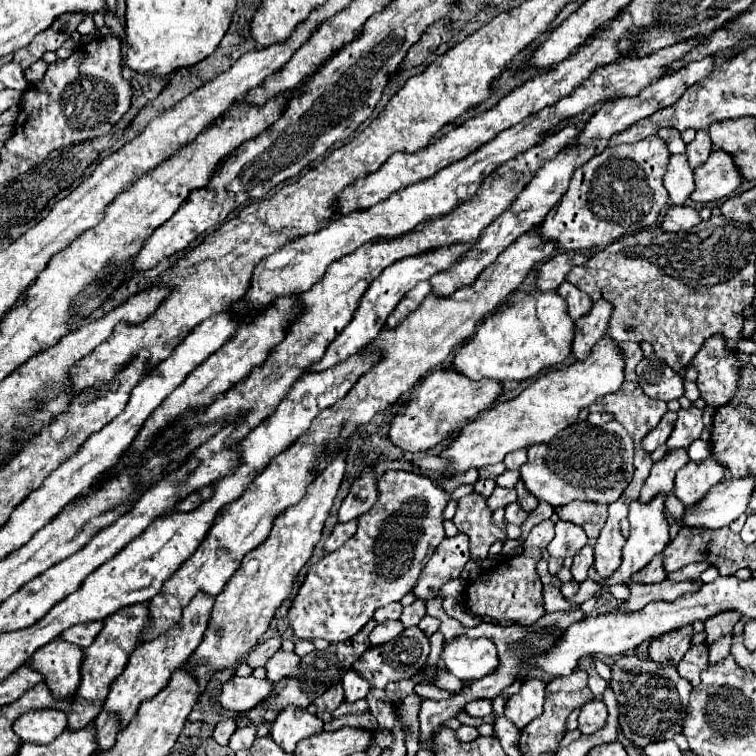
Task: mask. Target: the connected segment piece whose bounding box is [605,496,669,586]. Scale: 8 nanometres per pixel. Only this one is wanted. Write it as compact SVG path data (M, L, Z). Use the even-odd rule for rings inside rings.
M657 496L653 498L653 502L649 504L639 504L639 500L635 500L629 508L629 524L631 524L631 532L629 532L629 538L623 546L623 556L621 556L621 568L617 570L617 574L609 576L605 580L605 586L611 586L611 584L623 584L625 580L629 580L635 572L639 572L641 568L645 568L651 558L655 554L661 554L663 548L669 544L669 524L663 516L663 508L665 508L665 498L667 496Z

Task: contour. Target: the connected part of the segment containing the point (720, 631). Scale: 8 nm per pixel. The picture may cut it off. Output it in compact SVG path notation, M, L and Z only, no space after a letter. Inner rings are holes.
M729 610L729 612L721 612L715 614L713 618L705 620L705 634L707 634L707 642L713 642L717 638L721 638L723 634L729 634L735 626L735 622L741 618L741 614L737 610Z

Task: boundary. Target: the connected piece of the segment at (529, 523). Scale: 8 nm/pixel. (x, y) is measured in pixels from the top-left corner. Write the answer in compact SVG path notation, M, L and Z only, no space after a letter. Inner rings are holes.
M539 500L539 506L529 514L529 518L525 520L525 524L521 526L521 528L523 528L521 538L525 538L525 536L531 532L531 528L533 528L533 526L537 526L537 524L539 524L539 522L543 522L543 520L547 520L547 518L549 518L553 513L554 508L550 504Z

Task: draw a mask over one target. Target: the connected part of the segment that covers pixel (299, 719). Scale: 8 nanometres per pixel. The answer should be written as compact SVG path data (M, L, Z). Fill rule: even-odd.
M287 706L271 724L271 738L285 750L293 752L301 738L323 732L323 722L305 708Z

